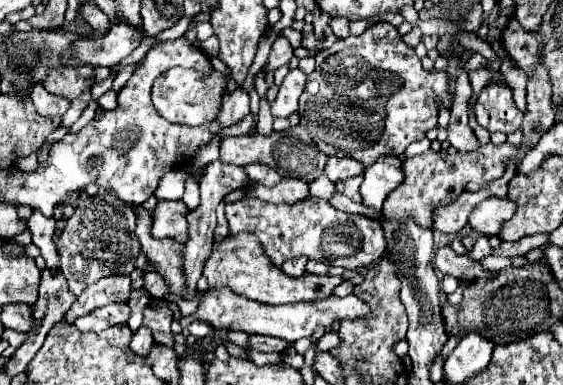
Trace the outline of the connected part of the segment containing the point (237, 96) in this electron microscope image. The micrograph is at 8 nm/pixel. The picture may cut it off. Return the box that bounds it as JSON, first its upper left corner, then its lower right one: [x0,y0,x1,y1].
[216,89,248,127]

